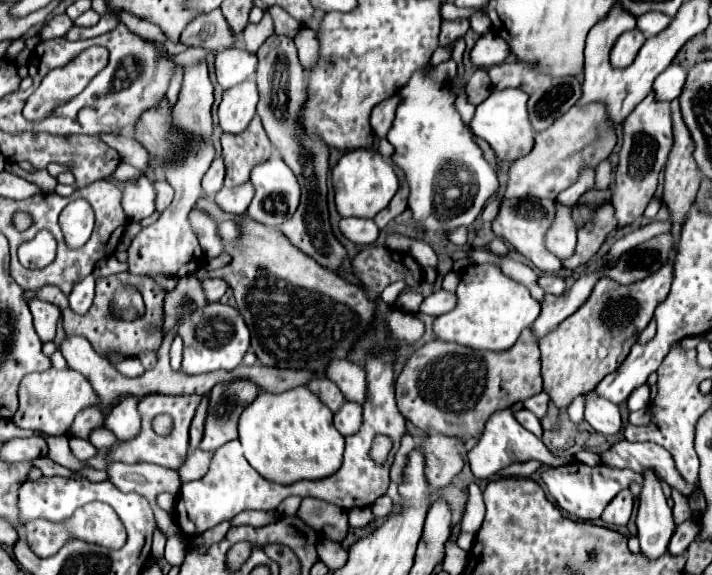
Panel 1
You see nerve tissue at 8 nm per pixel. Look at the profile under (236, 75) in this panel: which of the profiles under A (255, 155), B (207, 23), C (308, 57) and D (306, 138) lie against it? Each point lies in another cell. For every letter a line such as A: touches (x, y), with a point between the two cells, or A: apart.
A: apart
B: touches (225, 48)
C: apart
D: touches (257, 64)

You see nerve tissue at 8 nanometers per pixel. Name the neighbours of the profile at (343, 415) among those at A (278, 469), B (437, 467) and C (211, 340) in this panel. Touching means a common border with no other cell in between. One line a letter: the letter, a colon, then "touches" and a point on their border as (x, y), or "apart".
A: touches (336, 428)
B: apart
C: apart

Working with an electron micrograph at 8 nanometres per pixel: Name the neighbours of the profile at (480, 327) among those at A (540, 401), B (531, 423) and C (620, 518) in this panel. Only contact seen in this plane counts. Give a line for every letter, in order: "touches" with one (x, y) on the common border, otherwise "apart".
A: apart
B: apart
C: apart

